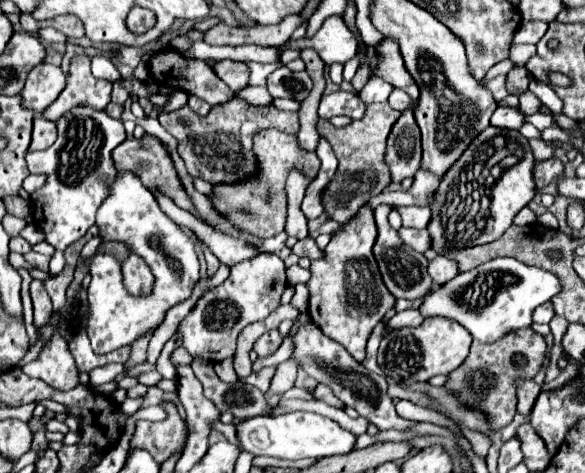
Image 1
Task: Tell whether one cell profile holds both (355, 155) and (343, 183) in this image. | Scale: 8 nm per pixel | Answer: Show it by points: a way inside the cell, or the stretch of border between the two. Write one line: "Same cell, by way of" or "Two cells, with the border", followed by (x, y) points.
Same cell, by way of (351, 170)

